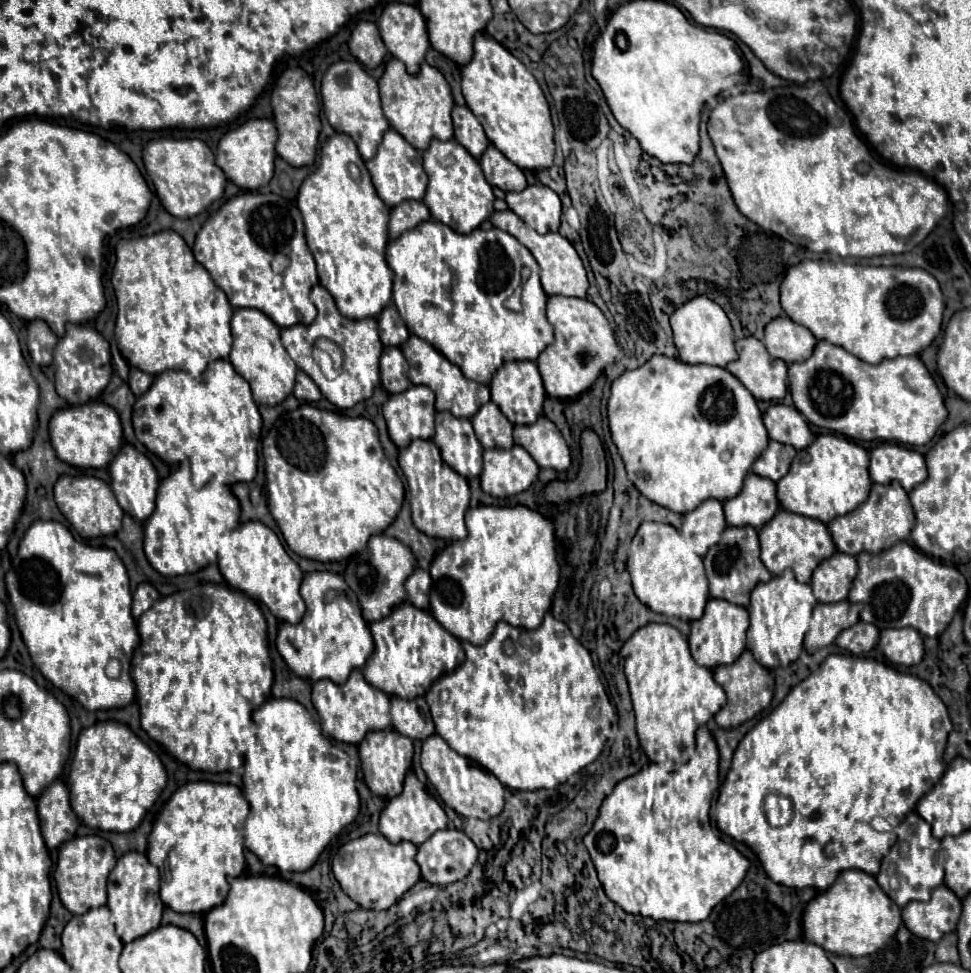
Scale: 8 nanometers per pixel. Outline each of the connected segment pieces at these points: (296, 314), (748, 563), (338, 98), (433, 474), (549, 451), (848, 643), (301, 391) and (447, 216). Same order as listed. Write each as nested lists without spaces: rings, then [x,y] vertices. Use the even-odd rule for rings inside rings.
[[[240,192],[214,212],[202,226],[192,246],[194,258],[212,274],[214,282],[226,292],[234,308],[256,308],[270,314],[276,326],[288,328],[294,324],[310,324],[316,318],[316,306],[310,300],[310,290],[318,284],[316,264],[306,246],[302,214],[294,202],[278,194]]]
[[[728,526],[722,532],[722,540],[716,544],[716,550],[708,550],[708,554],[704,556],[704,568],[706,576],[710,578],[710,596],[724,598],[744,608],[748,608],[750,604],[750,590],[758,582],[766,582],[772,578],[772,574],[760,560],[758,532],[752,526]]]
[[[340,60],[340,62],[334,62],[326,70],[326,74],[322,78],[320,94],[322,94],[324,114],[326,114],[328,122],[332,124],[332,128],[336,132],[348,134],[356,142],[360,156],[364,160],[374,158],[374,154],[382,142],[382,134],[390,128],[390,124],[382,112],[380,96],[378,96],[378,82],[362,68],[360,62]]]
[[[418,438],[410,442],[410,446],[400,450],[398,464],[410,488],[410,508],[412,508],[412,520],[416,528],[428,536],[438,536],[444,540],[464,538],[466,536],[464,512],[470,500],[468,480],[462,478],[458,472],[450,470],[446,462],[442,462],[438,446],[432,440]]]
[[[540,416],[530,426],[514,426],[514,442],[526,448],[540,468],[566,470],[570,466],[568,444],[546,416]]]
[[[858,622],[852,628],[842,630],[842,634],[838,634],[836,644],[842,650],[852,652],[854,656],[862,656],[866,652],[870,652],[878,642],[878,628],[874,624],[868,622]]]
[[[298,372],[298,378],[296,378],[296,386],[294,386],[294,396],[300,400],[300,402],[316,402],[322,398],[318,386],[314,384],[314,380],[306,374],[306,372]]]
[[[454,138],[452,140],[432,140],[424,152],[424,170],[430,178],[424,202],[430,208],[432,218],[450,228],[466,234],[466,230],[478,228],[494,212],[492,186],[486,182],[478,160]]]

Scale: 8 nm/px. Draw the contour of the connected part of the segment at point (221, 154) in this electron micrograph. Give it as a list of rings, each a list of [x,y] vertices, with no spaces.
[[[250,118],[242,126],[226,132],[216,150],[216,162],[236,186],[246,190],[258,190],[260,186],[268,184],[274,174],[274,160],[276,160],[276,126],[270,118]]]

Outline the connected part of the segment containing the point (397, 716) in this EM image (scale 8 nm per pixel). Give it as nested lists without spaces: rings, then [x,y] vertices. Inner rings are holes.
[[[392,696],[390,704],[392,704],[392,710],[390,710],[392,726],[400,734],[406,734],[412,740],[424,740],[430,734],[434,734],[434,724],[426,720],[416,700],[404,700],[404,698]]]

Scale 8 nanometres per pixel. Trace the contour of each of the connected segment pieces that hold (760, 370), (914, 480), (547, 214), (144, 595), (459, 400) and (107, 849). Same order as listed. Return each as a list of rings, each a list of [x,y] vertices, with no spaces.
[[[758,338],[736,340],[738,360],[726,368],[752,392],[756,400],[780,400],[786,394],[786,372],[784,360],[772,360],[766,346]]]
[[[884,442],[870,450],[868,470],[874,482],[878,484],[898,482],[906,492],[910,492],[916,484],[924,482],[928,476],[922,454],[892,442]]]
[[[544,184],[528,186],[522,192],[508,192],[506,204],[526,222],[526,226],[536,230],[538,234],[558,232],[560,228],[560,196]]]
[[[140,584],[136,588],[136,592],[132,594],[132,616],[138,618],[142,612],[146,612],[156,600],[160,598],[160,594],[156,592],[156,588],[152,584]]]
[[[410,336],[406,346],[402,346],[404,358],[410,364],[410,380],[412,384],[424,384],[428,388],[434,390],[436,394],[436,410],[448,410],[452,412],[456,418],[472,418],[478,410],[478,406],[486,404],[490,400],[490,388],[484,384],[478,384],[474,380],[468,380],[458,366],[454,366],[452,362],[448,362],[430,342],[418,338],[418,336]]]
[[[96,834],[90,836],[76,836],[60,846],[58,864],[54,870],[54,880],[58,888],[58,896],[62,904],[72,914],[84,914],[94,906],[106,904],[106,878],[116,864],[116,854],[112,844]]]

